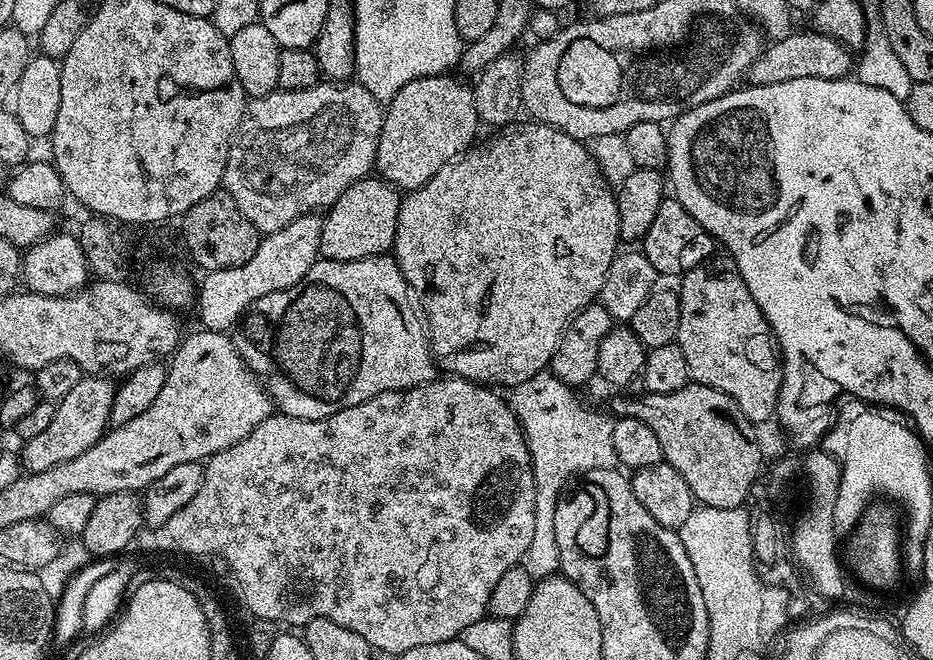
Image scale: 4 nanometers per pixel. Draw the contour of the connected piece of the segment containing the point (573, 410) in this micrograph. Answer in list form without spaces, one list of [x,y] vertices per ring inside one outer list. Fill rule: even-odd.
[[[551,371],[534,374],[534,378],[515,385],[511,392],[512,411],[516,414],[520,429],[524,431],[534,474],[534,533],[522,566],[535,582],[559,571],[560,555],[555,537],[554,513],[563,493],[562,488],[565,484],[571,485],[590,470],[616,468],[620,459],[618,454],[614,454],[613,417],[607,411],[595,412],[587,408],[572,393],[575,392],[573,385],[562,383]]]

